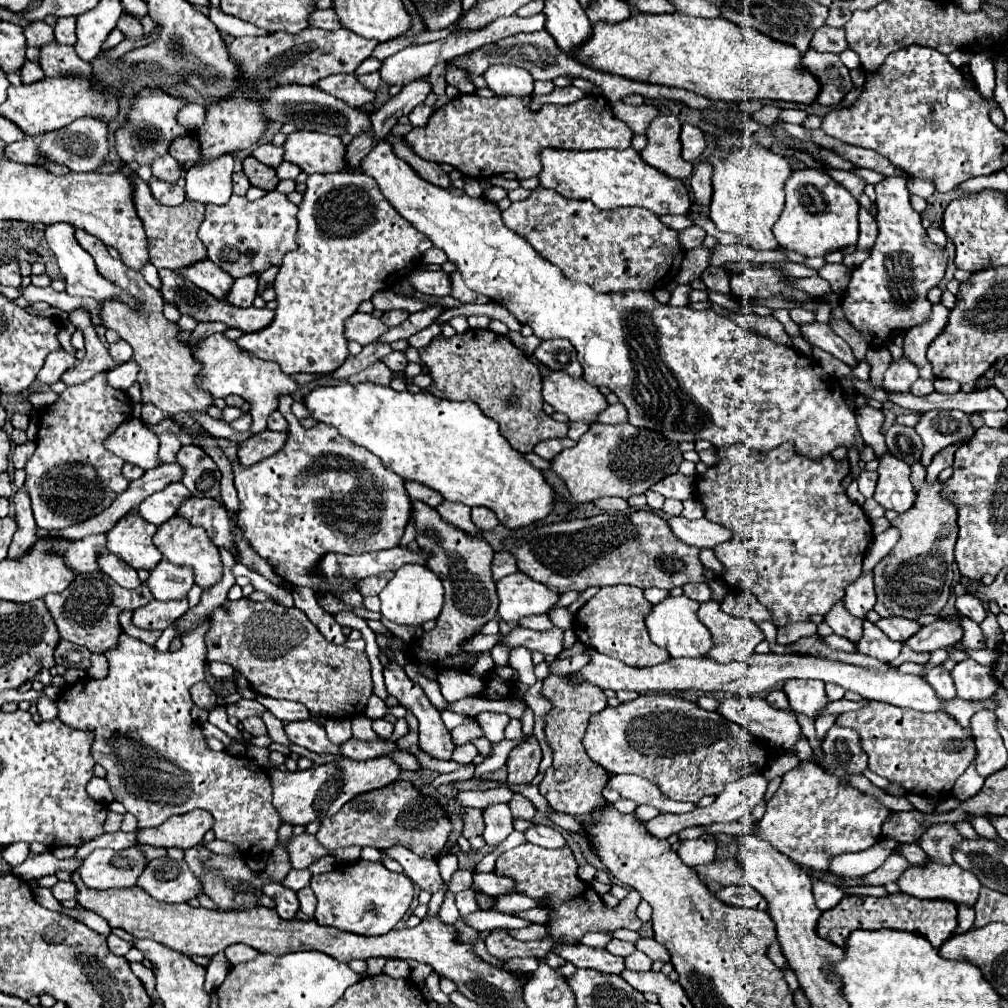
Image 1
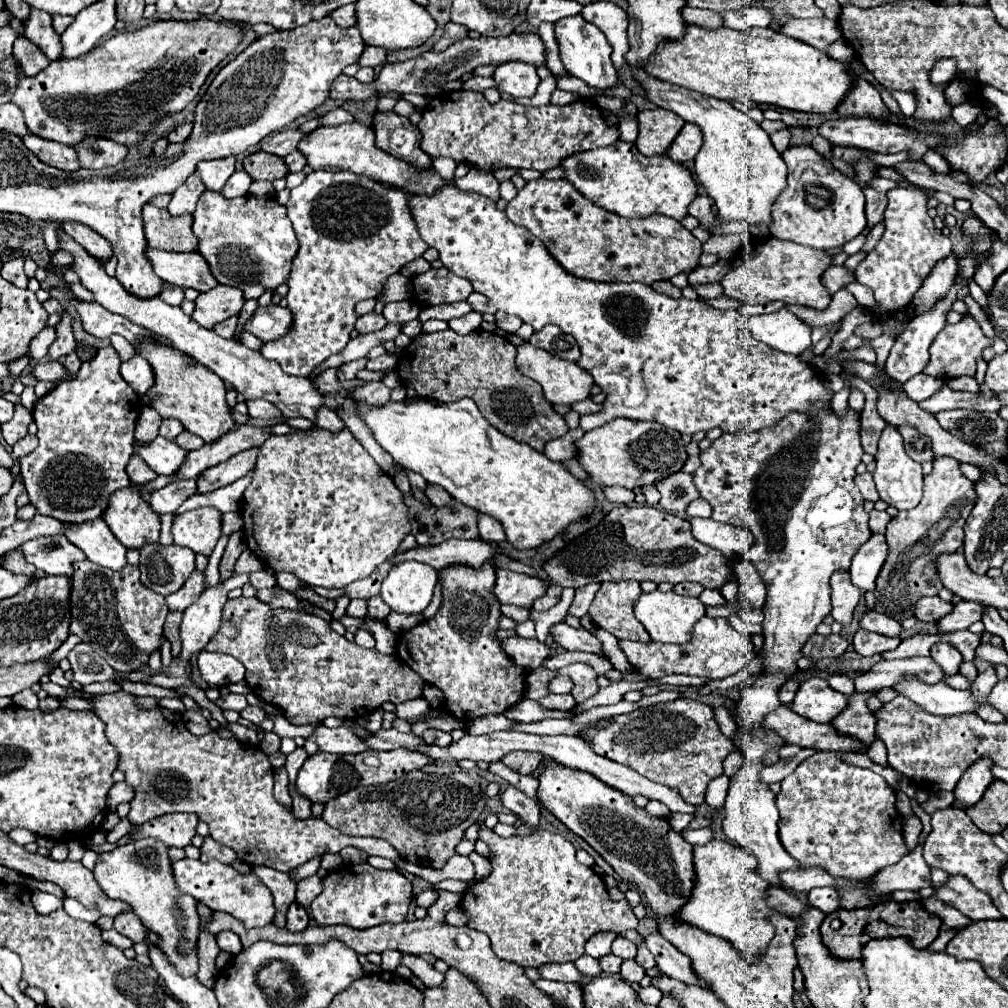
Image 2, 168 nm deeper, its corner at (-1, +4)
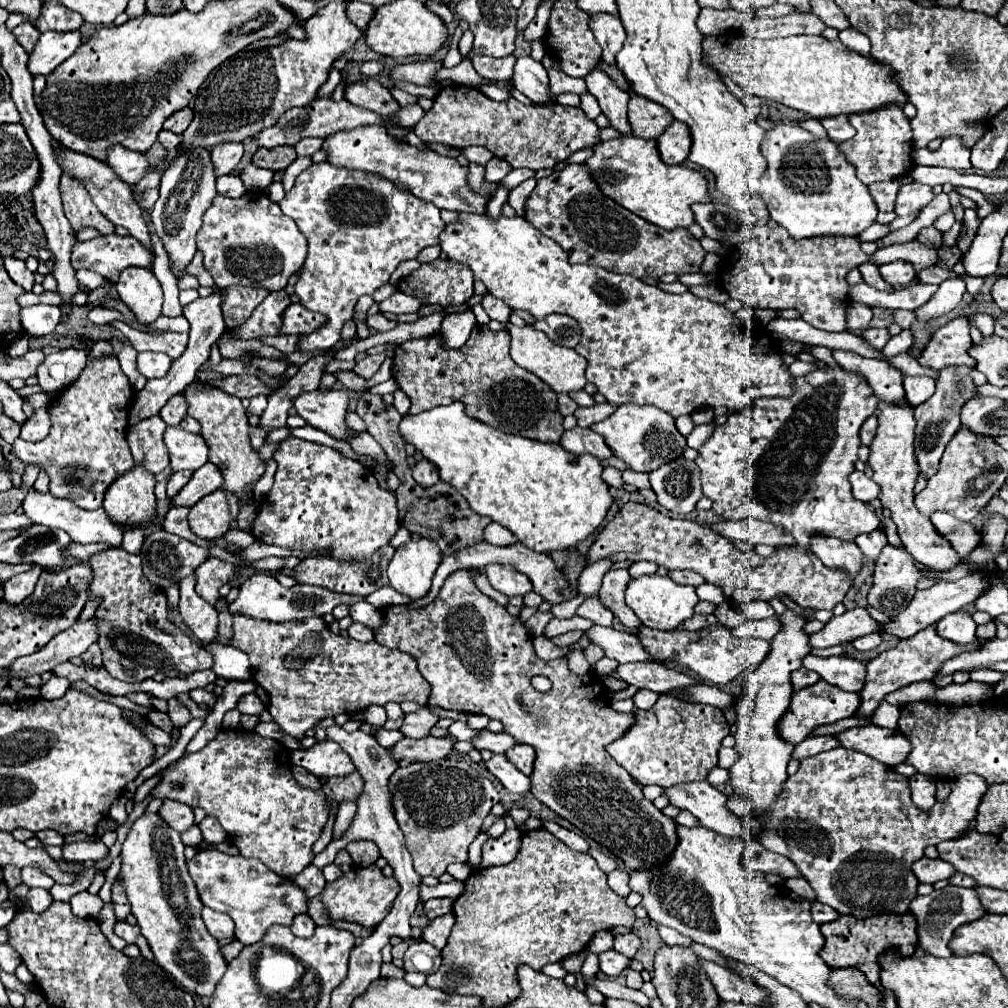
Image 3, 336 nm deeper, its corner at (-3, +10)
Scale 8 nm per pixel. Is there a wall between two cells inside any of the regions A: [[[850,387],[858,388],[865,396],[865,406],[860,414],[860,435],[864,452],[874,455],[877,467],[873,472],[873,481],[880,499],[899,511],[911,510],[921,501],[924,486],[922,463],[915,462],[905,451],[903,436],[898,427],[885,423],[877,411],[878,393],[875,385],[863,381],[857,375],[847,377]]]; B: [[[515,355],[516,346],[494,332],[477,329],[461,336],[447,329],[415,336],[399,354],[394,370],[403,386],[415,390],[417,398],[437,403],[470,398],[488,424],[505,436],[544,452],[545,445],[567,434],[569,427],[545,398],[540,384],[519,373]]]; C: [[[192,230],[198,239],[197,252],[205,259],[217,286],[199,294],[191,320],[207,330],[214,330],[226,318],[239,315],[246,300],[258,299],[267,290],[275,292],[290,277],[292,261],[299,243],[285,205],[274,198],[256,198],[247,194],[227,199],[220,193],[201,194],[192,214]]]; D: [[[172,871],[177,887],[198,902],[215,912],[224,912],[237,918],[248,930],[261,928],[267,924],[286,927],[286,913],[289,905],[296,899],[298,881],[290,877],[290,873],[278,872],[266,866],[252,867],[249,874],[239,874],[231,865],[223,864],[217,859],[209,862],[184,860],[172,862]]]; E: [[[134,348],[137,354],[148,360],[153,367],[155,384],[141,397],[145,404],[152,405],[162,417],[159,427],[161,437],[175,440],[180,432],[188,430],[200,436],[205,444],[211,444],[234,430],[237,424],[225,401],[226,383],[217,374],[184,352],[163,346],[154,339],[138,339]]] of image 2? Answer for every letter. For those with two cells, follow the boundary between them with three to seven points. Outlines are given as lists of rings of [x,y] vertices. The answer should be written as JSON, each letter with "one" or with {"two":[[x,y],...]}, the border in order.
{"A":{"two":[[887,425],[878,437],[874,454]]},"B":"one","C":{"two":[[217,285],[222,284],[236,287],[242,293],[245,300]]},"D":{"two":[[251,871],[264,883],[272,894],[273,905],[276,910],[272,923]]},"E":{"two":[[162,418],[174,417],[184,429]]}}

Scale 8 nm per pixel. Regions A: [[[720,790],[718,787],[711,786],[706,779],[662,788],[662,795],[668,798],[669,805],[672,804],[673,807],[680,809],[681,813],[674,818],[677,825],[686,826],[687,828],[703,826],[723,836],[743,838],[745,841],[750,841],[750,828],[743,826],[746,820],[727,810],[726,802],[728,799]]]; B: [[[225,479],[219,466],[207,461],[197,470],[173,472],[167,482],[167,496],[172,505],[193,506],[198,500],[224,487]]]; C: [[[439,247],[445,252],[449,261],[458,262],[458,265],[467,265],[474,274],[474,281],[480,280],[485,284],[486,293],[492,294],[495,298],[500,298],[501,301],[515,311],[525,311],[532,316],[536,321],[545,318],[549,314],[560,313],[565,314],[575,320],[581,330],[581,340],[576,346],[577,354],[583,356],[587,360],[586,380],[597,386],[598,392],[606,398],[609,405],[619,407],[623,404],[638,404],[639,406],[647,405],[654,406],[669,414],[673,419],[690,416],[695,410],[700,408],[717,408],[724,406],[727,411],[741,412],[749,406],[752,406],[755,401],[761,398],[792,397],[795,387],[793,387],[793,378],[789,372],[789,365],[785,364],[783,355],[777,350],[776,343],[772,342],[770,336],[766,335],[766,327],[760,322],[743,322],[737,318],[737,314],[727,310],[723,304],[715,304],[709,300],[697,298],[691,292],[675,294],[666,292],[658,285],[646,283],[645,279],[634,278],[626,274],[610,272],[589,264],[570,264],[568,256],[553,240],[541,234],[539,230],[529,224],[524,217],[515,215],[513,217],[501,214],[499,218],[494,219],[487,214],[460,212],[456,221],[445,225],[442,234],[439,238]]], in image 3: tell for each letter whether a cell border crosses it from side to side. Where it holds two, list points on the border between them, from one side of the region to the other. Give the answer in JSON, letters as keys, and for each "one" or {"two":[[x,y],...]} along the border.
{"A":{"two":[[680,810],[686,809],[701,825]]},"B":{"two":[[193,471],[184,486],[173,497],[169,498]]},"C":"one"}

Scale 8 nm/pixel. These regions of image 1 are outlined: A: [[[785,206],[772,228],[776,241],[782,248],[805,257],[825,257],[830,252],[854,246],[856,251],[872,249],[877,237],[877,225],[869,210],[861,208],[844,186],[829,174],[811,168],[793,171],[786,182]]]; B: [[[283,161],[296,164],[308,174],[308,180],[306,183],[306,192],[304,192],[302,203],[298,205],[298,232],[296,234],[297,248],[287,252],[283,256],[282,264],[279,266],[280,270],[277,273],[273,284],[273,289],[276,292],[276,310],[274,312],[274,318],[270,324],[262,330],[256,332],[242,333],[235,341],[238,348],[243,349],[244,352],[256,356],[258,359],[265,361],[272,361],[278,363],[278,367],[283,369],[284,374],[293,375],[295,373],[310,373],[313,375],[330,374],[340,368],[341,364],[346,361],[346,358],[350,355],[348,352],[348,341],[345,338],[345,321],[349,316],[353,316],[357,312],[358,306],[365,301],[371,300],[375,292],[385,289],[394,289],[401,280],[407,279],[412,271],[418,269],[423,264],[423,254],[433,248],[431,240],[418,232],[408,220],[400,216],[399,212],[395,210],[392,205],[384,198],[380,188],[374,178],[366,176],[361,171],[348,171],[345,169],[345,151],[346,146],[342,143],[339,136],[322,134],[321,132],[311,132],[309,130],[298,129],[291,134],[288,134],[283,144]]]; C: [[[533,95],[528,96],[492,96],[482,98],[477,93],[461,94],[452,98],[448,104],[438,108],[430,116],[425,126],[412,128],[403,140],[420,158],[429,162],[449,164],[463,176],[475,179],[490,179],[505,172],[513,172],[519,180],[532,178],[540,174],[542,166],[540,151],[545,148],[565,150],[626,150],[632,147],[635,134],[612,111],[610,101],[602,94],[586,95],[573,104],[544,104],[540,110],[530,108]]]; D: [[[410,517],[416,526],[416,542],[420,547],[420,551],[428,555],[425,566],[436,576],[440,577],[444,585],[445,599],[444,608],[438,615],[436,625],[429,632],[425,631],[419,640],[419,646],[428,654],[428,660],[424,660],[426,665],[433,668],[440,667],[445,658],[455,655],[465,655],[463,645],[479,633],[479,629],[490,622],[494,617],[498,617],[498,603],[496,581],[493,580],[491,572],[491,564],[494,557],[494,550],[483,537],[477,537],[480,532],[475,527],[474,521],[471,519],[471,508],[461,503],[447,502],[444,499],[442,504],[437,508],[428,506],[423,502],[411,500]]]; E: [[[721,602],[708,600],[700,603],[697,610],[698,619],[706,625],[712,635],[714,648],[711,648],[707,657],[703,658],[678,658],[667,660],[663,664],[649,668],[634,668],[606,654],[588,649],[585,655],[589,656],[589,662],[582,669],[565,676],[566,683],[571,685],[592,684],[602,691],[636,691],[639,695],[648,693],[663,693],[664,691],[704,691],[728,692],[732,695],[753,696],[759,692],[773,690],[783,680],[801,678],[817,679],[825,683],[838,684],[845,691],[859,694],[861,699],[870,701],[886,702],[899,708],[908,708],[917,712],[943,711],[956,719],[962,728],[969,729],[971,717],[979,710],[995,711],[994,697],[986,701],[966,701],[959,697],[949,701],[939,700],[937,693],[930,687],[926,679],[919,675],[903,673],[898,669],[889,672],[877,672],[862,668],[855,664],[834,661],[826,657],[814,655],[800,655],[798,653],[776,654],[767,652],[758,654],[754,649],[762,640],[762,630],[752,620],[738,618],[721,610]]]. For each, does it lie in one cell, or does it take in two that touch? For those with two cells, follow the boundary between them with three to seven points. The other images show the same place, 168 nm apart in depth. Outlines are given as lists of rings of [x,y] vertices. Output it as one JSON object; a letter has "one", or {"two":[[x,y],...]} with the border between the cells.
{"A":{"two":[[860,207],[858,209],[856,244]]},"B":{"two":[[344,169],[334,172],[308,174]]},"C":"one","D":{"two":[[436,508],[438,514],[445,521],[464,531],[475,534]]},"E":{"two":[[753,651],[743,661],[731,660],[719,663],[714,659],[707,658]]}}

